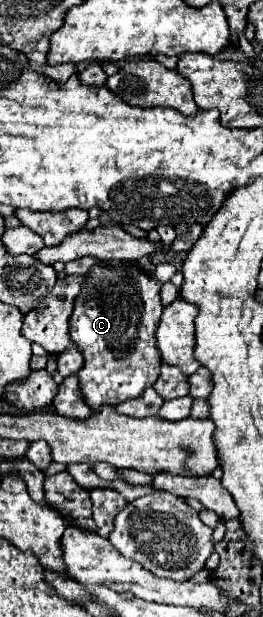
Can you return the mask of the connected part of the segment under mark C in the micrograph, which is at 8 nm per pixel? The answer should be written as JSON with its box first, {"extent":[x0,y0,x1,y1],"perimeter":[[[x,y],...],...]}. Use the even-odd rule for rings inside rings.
{"extent":[70,263,162,411],"perimeter":[[[134,263],[96,265],[86,275],[82,295],[76,299],[76,307],[70,319],[70,335],[86,359],[78,379],[90,409],[98,411],[102,403],[134,399],[158,379],[158,369],[162,363],[154,337],[162,315],[158,293],[160,285],[156,279],[148,277]],[[114,381],[120,383],[114,385]]]}

